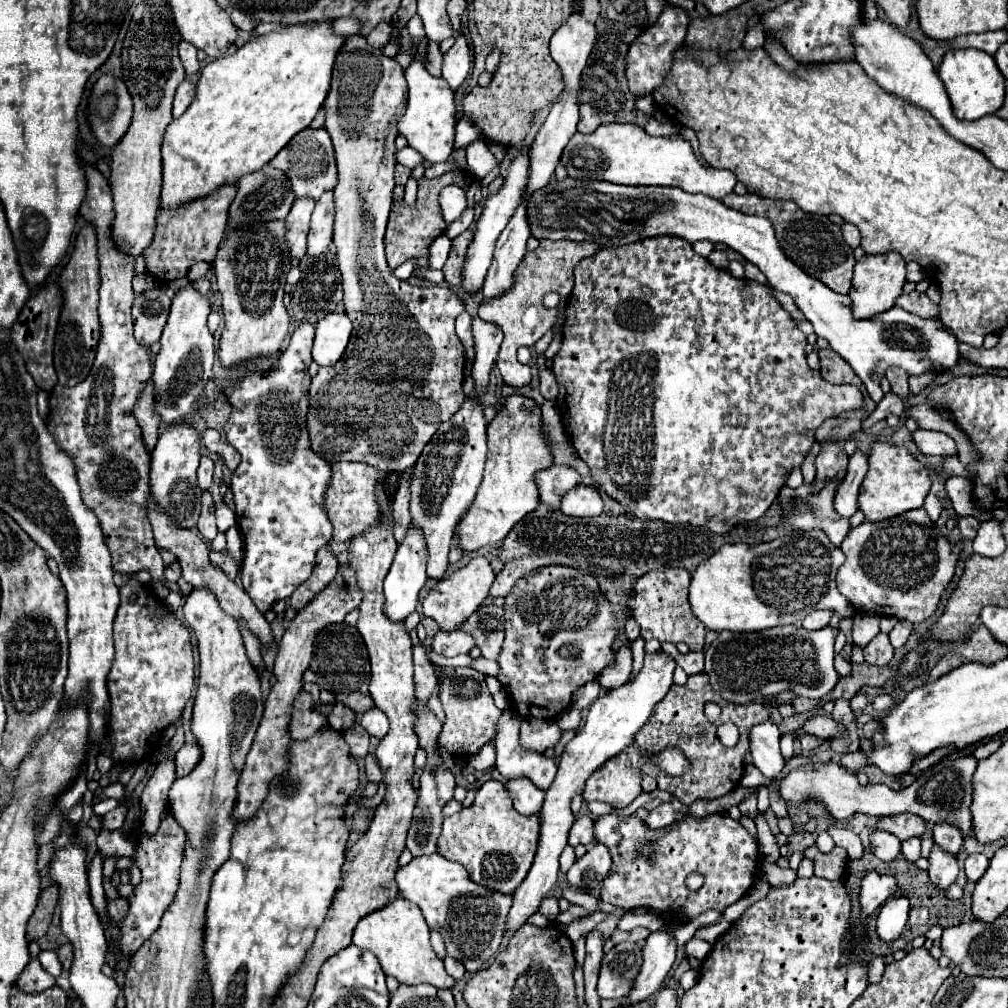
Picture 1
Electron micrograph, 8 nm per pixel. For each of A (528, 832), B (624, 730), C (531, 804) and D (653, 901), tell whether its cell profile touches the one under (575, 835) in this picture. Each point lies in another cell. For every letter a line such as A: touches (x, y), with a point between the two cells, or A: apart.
A: apart
B: touches (570, 829)
C: apart
D: touches (592, 829)

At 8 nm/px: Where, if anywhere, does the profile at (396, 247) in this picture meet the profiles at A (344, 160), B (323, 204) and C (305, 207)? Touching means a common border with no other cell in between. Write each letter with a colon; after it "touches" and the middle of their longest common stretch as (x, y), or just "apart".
A: touches (383, 238)
B: apart
C: apart

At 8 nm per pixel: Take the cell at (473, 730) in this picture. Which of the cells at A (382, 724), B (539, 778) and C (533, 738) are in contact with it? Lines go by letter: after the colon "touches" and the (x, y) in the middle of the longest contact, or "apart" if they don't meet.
A: apart
B: touches (496, 726)
C: apart

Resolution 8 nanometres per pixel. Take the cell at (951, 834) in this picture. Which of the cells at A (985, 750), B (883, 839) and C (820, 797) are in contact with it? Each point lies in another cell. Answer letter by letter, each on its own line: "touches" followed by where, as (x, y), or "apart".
A: apart
B: apart
C: touches (950, 824)

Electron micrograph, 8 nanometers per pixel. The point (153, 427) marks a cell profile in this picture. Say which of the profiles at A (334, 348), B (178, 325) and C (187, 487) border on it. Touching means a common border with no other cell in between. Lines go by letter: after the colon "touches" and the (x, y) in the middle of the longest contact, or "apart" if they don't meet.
A: apart
B: touches (155, 404)
C: touches (156, 441)

